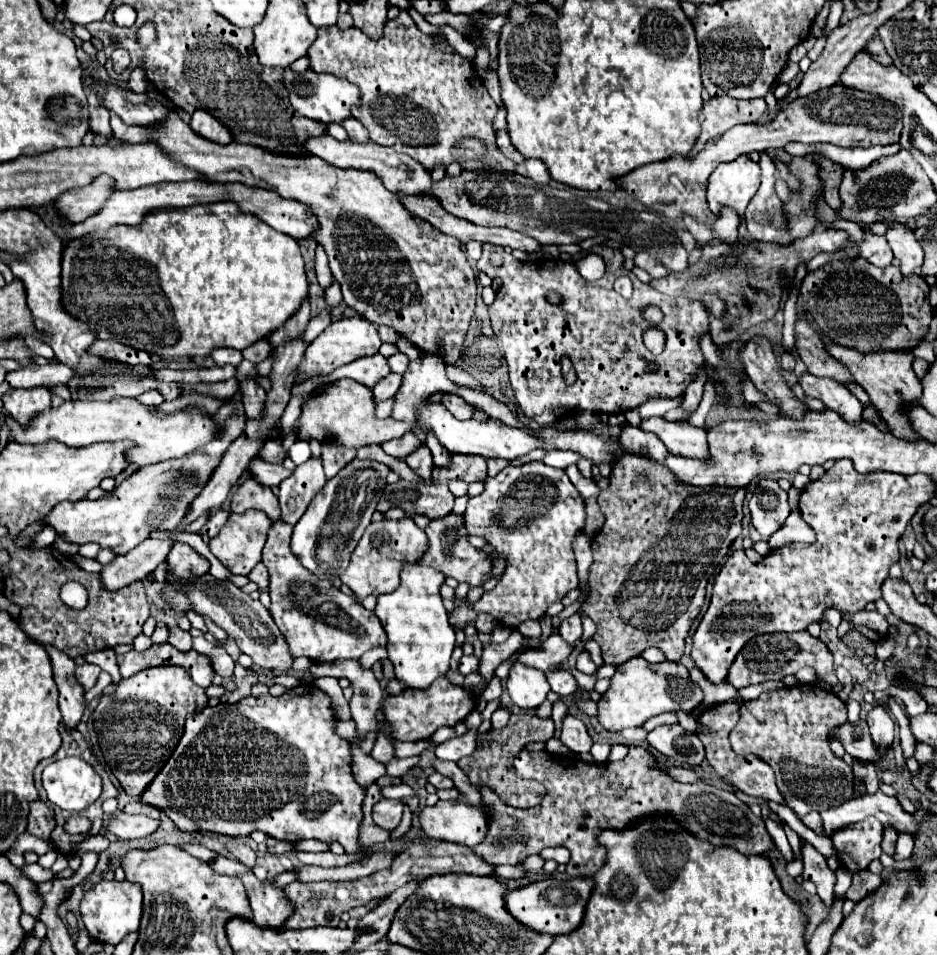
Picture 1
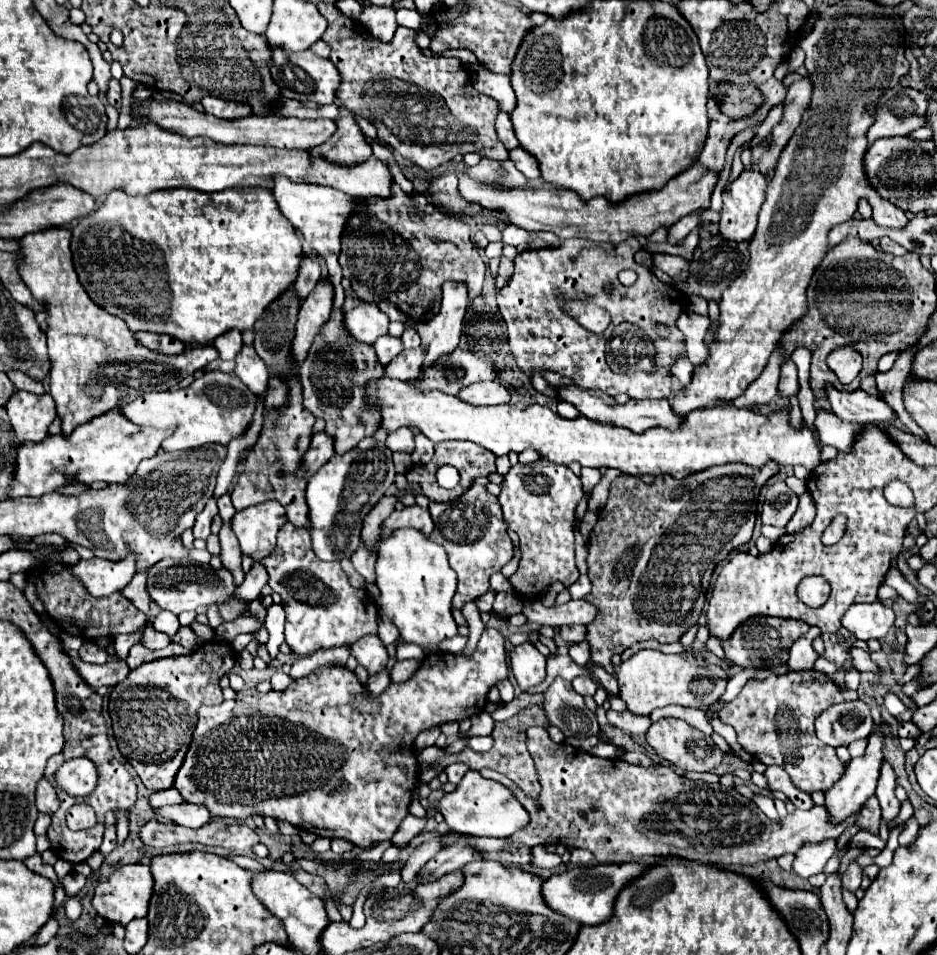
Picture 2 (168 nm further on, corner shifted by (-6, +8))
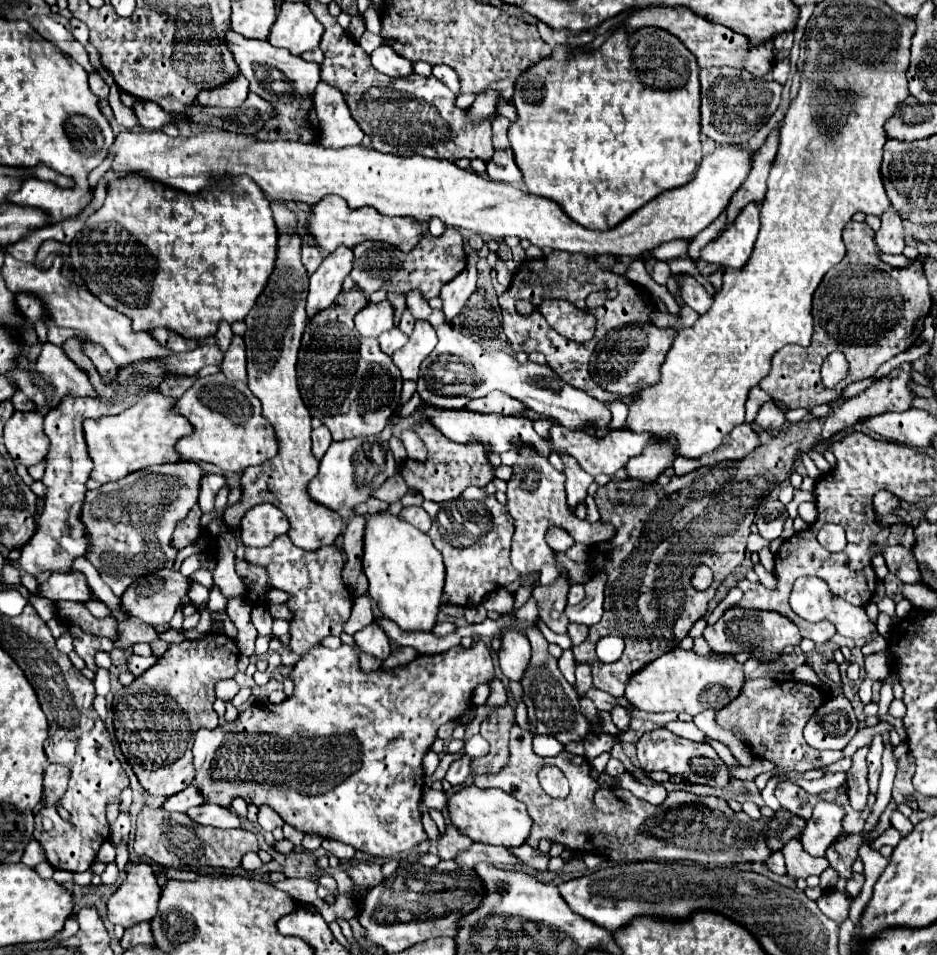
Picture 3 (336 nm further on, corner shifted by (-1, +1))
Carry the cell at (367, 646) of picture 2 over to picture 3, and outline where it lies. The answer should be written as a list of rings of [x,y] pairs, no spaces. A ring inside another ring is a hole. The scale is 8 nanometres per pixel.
[[[375,624],[365,626],[353,638],[355,638],[357,646],[361,648],[361,652],[365,652],[365,654],[369,654],[381,662],[387,660],[387,656],[391,654],[391,644],[389,644],[385,632]]]

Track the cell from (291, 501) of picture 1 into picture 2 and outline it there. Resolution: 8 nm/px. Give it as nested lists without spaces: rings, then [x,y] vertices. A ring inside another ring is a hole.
[[[318,431],[312,437],[312,445],[304,455],[300,477],[310,479],[330,457],[334,455],[334,439],[326,431]]]

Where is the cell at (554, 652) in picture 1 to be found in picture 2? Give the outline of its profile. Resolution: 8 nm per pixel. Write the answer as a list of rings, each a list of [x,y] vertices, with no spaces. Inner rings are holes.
[[[570,625],[570,627],[562,627],[560,629],[560,637],[566,643],[580,643],[586,637],[586,627],[584,625]]]

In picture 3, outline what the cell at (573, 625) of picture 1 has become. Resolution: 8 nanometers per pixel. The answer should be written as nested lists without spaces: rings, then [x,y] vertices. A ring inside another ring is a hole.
[[[594,571],[593,578],[587,582],[587,596],[577,606],[567,606],[565,616],[569,622],[593,626],[603,616],[603,588],[605,588],[605,572]]]

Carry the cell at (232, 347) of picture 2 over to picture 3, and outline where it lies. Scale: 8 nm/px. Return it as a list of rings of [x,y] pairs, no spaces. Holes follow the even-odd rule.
[[[221,324],[221,328],[217,330],[217,336],[215,336],[215,342],[217,342],[217,346],[219,346],[221,352],[227,352],[227,350],[229,350],[231,338],[233,338],[231,326],[229,326],[229,324]]]

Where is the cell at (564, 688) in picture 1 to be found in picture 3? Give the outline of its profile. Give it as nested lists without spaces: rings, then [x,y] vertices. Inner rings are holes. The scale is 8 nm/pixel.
[[[589,688],[589,690],[587,690],[585,694],[581,694],[581,696],[593,700],[593,704],[597,706],[597,710],[607,710],[607,712],[609,712],[615,704],[619,704],[619,706],[623,706],[623,708],[627,708],[627,710],[633,708],[631,704],[625,704],[625,698],[613,698],[613,696],[605,694],[605,692],[597,690],[597,688]]]

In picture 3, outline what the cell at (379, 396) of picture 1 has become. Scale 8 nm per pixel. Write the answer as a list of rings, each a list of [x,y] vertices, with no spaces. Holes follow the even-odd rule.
[[[417,320],[415,330],[409,336],[409,342],[391,356],[397,368],[401,370],[403,380],[417,380],[419,366],[435,348],[435,344],[437,344],[437,336],[433,326],[427,320]]]

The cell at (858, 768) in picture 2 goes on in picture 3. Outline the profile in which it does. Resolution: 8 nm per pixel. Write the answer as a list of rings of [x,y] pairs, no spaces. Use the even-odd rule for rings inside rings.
[[[817,802],[817,806],[813,808],[813,816],[807,820],[807,826],[801,834],[803,848],[811,856],[825,856],[827,848],[843,830],[843,816],[845,810],[841,804]]]

